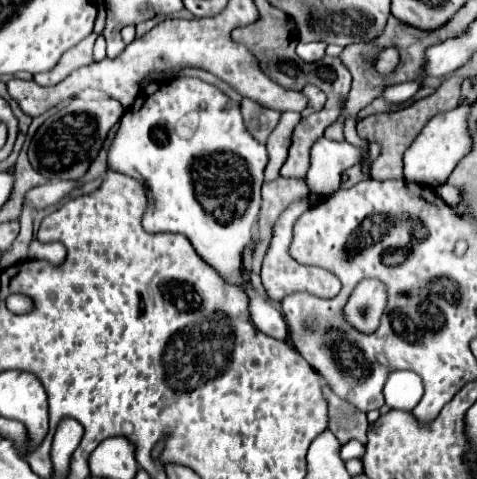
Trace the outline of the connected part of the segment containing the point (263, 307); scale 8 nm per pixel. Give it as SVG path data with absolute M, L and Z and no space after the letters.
M247 284L245 288L247 288L249 300L251 300L251 308L249 310L251 310L253 324L261 332L265 332L265 334L269 334L269 336L273 336L277 340L287 340L287 324L283 322L283 316L273 308L273 304L267 298L261 298L251 288L251 284Z

